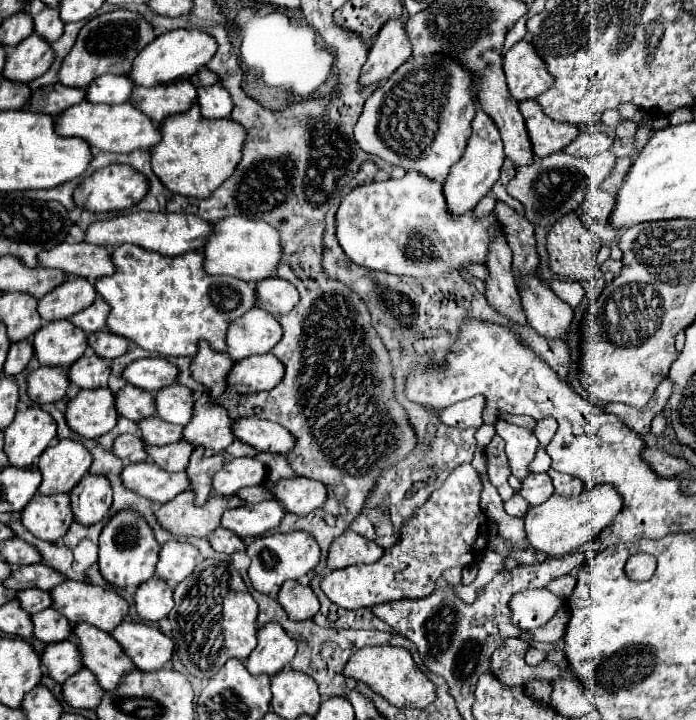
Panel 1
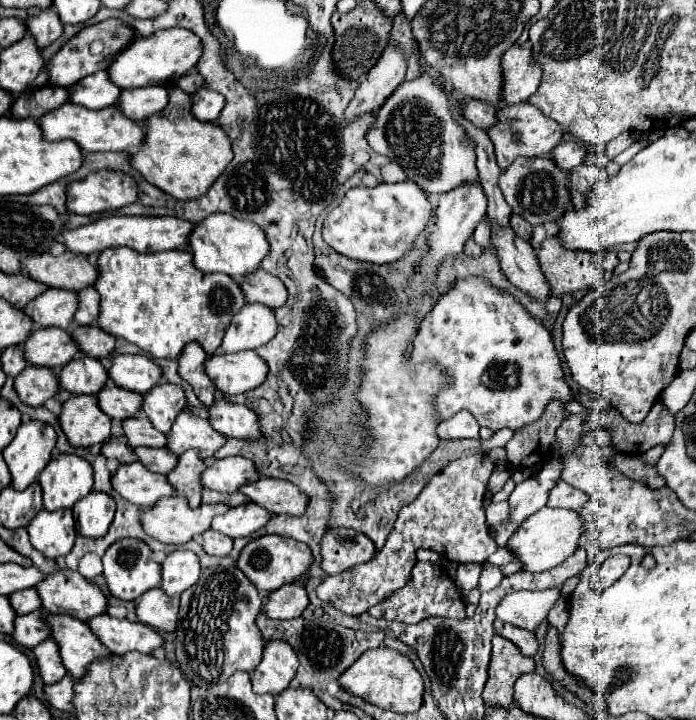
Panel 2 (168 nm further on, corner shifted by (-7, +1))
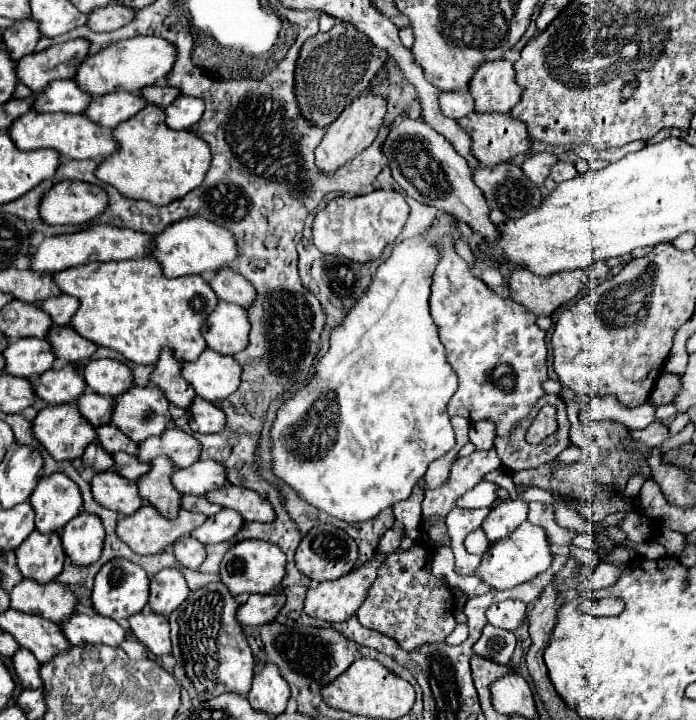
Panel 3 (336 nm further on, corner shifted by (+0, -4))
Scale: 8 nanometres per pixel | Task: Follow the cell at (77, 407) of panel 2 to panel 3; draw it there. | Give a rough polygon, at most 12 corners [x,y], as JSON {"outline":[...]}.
{"outline":[[73,403],[47,405],[33,437],[57,461],[97,439]]}

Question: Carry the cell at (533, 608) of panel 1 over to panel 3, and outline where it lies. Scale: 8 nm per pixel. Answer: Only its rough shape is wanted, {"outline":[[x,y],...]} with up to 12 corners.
{"outline":[[507,599],[487,609],[495,627],[513,631],[523,623],[523,601]]}

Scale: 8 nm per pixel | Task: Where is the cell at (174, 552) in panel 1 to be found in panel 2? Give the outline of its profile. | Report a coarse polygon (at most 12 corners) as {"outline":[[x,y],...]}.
{"outline":[[174,550],[162,562],[160,588],[182,594],[202,570],[194,552]]}

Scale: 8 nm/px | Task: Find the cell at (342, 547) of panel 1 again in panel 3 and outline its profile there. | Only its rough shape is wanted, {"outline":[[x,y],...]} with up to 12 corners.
{"outline":[[335,525],[313,527],[295,551],[311,581],[347,575],[355,541]]}

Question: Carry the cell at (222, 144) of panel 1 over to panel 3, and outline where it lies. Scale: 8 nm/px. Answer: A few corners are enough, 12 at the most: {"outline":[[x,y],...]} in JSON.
{"outline":[[145,105],[95,175],[167,205],[199,187],[209,145]]}

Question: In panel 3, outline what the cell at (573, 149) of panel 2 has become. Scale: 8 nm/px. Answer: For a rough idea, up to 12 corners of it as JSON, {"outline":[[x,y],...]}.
{"outline":[[537,153],[523,161],[521,171],[539,187],[557,157]]}

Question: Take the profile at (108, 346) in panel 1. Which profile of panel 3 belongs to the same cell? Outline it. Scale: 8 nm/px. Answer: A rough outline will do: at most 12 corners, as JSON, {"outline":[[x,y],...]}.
{"outline":[[69,325],[47,333],[53,353],[69,363],[89,359],[97,345]]}

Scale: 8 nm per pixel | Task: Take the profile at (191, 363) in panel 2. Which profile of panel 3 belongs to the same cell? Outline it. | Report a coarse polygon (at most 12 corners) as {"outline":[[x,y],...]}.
{"outline":[[161,351],[149,377],[165,399],[187,409],[195,397],[181,363]]}

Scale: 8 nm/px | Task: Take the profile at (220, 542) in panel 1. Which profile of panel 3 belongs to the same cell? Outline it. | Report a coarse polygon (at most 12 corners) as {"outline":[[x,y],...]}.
{"outline":[[187,535],[173,543],[181,567],[197,569],[205,545]]}

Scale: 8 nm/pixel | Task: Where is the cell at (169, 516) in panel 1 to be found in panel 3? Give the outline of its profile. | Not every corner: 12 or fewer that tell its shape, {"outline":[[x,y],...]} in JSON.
{"outline":[[143,505],[117,523],[117,537],[139,555],[161,553],[207,517],[179,511],[165,519]]}

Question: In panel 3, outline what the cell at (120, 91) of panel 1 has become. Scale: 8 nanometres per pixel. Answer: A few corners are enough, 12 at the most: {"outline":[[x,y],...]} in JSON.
{"outline":[[49,83],[33,95],[37,113],[81,113],[91,97],[77,83]]}

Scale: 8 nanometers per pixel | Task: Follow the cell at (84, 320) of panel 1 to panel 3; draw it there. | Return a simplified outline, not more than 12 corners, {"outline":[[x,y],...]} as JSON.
{"outline":[[71,295],[45,299],[39,307],[53,323],[69,325],[77,311]]}

